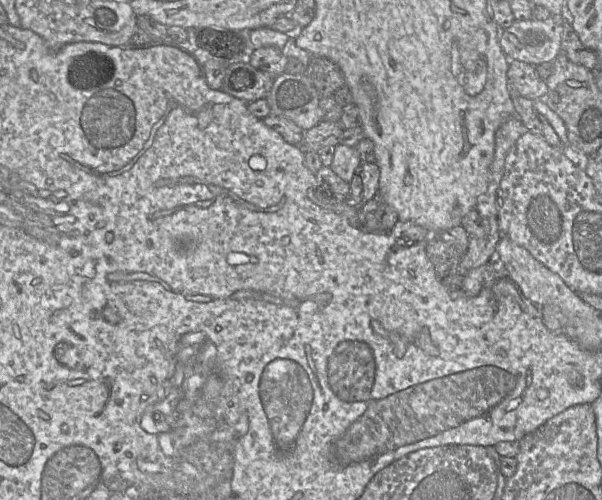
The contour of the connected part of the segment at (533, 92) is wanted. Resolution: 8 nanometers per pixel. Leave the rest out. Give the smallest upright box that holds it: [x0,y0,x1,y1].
[507,60,548,100]

